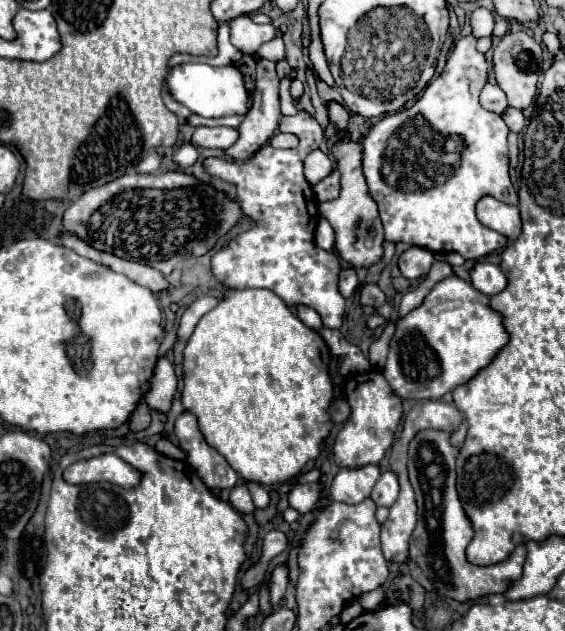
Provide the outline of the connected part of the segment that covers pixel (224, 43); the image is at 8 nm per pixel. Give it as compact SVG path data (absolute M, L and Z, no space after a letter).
M222 24L218 30L218 56L210 58L208 62L214 66L228 66L228 64L236 64L240 58L242 58L242 54L232 46L230 32L228 32L226 24Z

